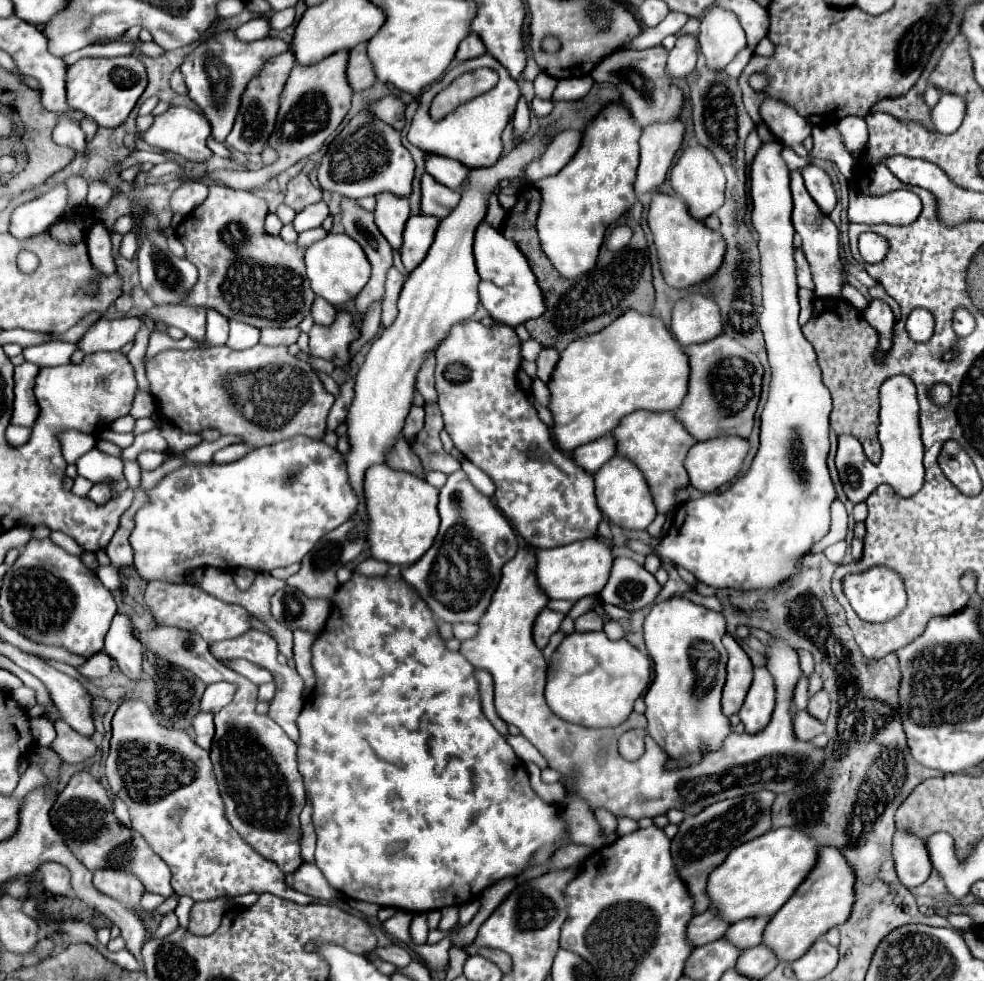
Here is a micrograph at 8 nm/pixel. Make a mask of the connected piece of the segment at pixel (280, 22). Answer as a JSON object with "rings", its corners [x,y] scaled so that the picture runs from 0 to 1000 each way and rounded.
{"rings":[[[288,9],[288,11],[282,11],[282,13],[275,15],[273,25],[275,25],[275,30],[286,32],[286,30],[294,28],[298,21],[300,21],[300,11],[298,9]]]}

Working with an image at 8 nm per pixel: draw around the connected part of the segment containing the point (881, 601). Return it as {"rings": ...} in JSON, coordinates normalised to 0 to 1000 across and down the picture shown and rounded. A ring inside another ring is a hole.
{"rings":[[[885,578],[885,580],[877,582],[877,584],[863,584],[863,586],[859,586],[859,590],[857,590],[857,604],[863,611],[863,615],[869,621],[869,625],[877,633],[885,633],[885,635],[901,633],[901,631],[914,627],[914,623],[918,623],[918,619],[920,619],[918,592],[912,586],[912,582],[901,580],[901,578]]]}

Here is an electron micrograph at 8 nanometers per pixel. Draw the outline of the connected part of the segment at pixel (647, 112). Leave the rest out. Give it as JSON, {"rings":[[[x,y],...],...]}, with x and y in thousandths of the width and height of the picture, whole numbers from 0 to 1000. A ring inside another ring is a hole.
{"rings":[[[666,46],[653,52],[625,52],[601,72],[601,78],[607,85],[623,85],[631,95],[633,105],[639,107],[645,123],[651,127],[651,131],[655,131],[662,125],[682,125],[684,121],[690,121],[690,115],[694,111],[694,93],[682,85],[676,74],[676,66],[678,50],[674,46]]]}

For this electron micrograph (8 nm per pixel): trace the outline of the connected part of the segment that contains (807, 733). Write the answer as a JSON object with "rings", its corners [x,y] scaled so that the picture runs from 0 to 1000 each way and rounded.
{"rings":[[[812,725],[806,733],[806,747],[812,755],[820,755],[836,745],[838,745],[836,737],[832,737],[830,733],[824,733],[824,729],[820,729],[820,725]]]}

